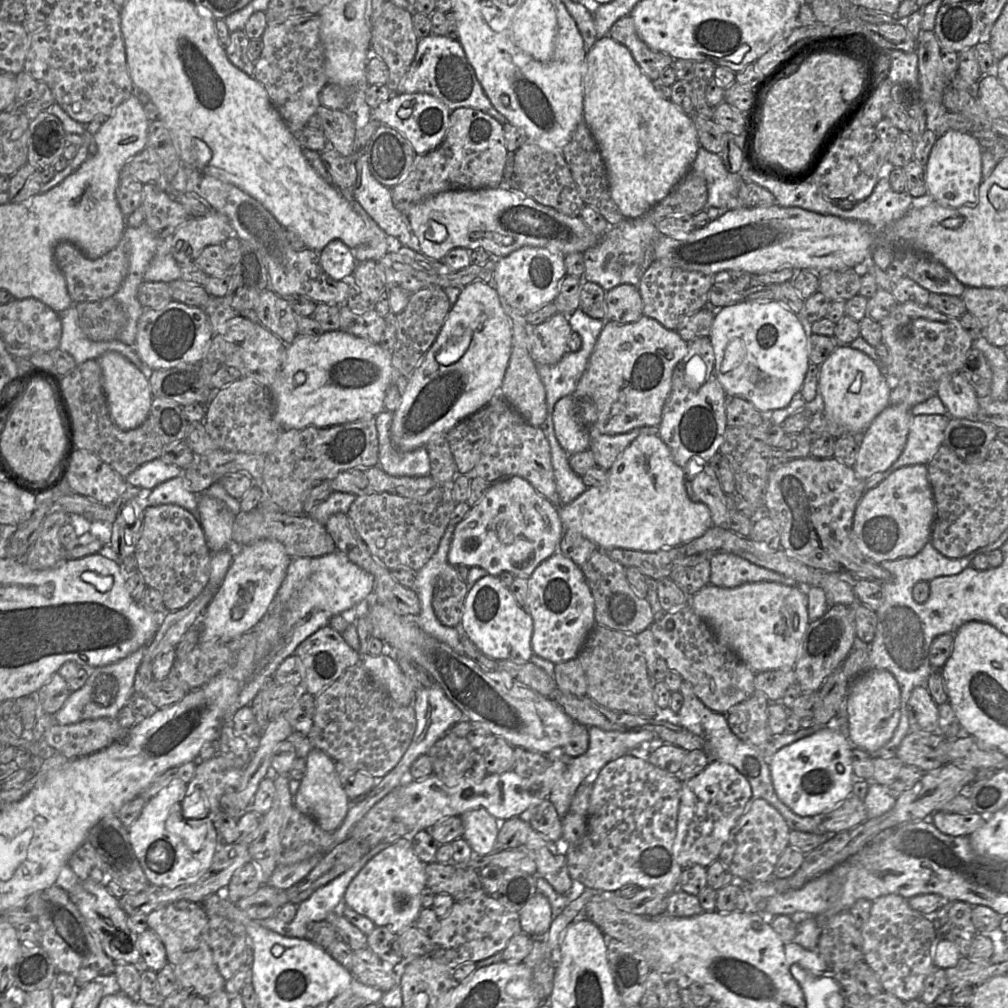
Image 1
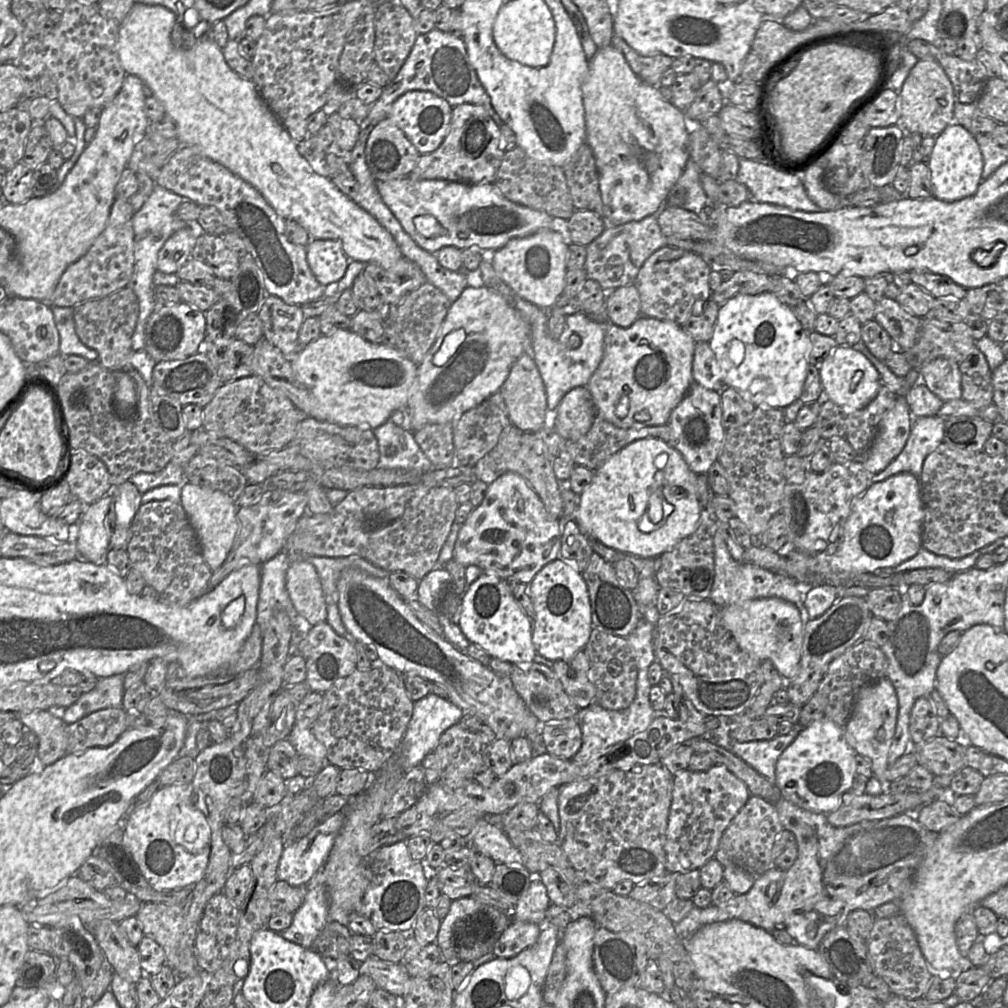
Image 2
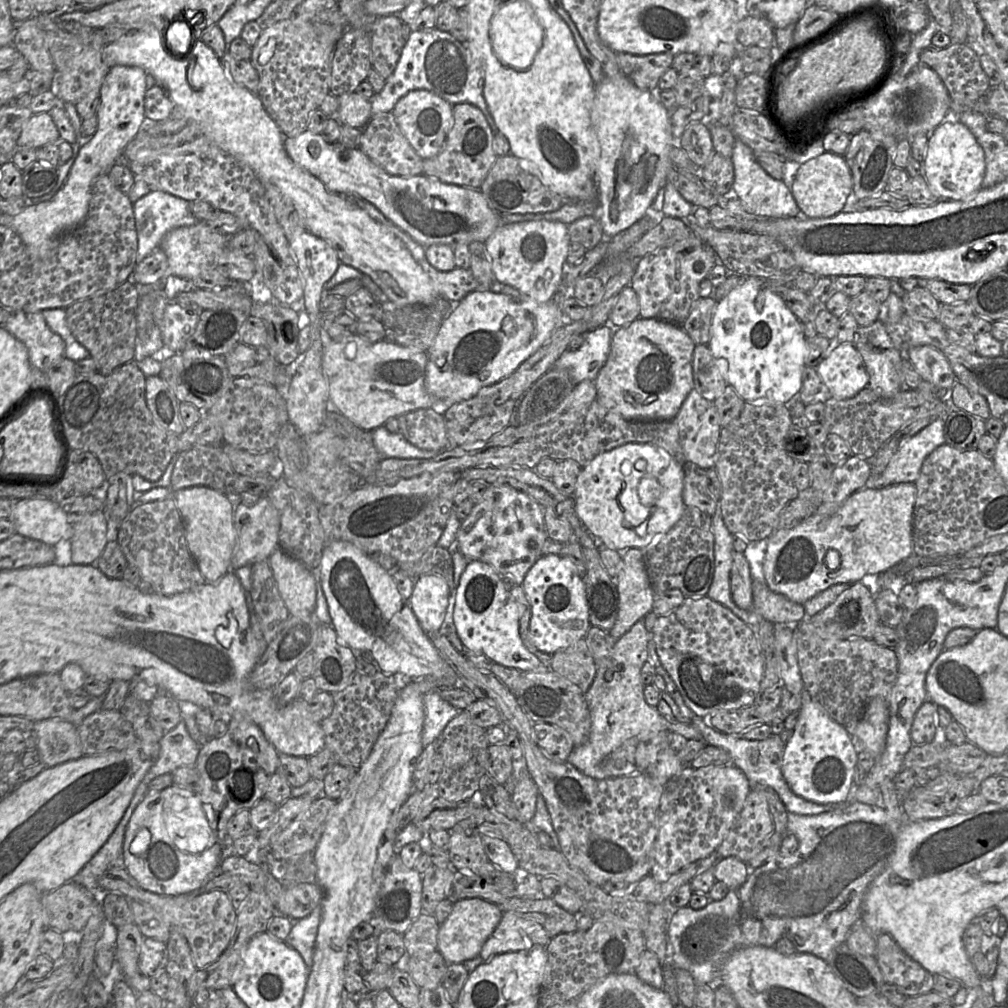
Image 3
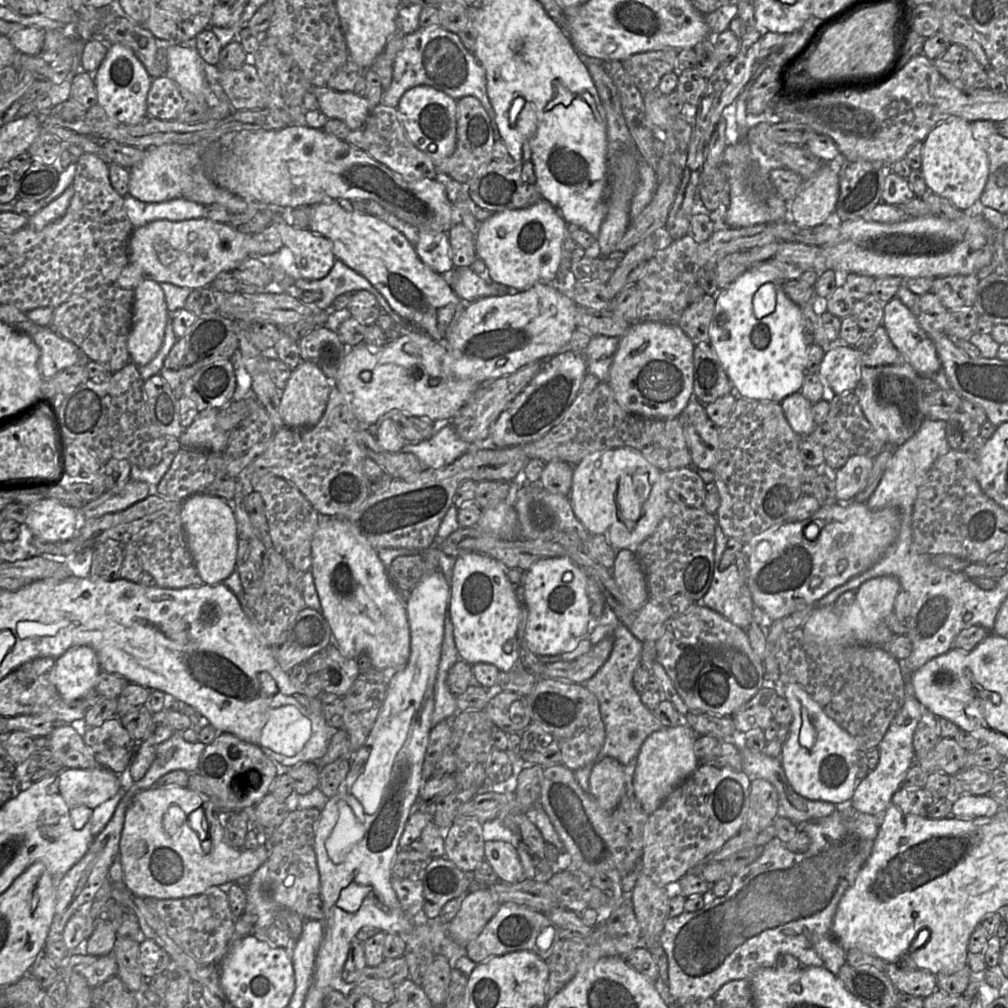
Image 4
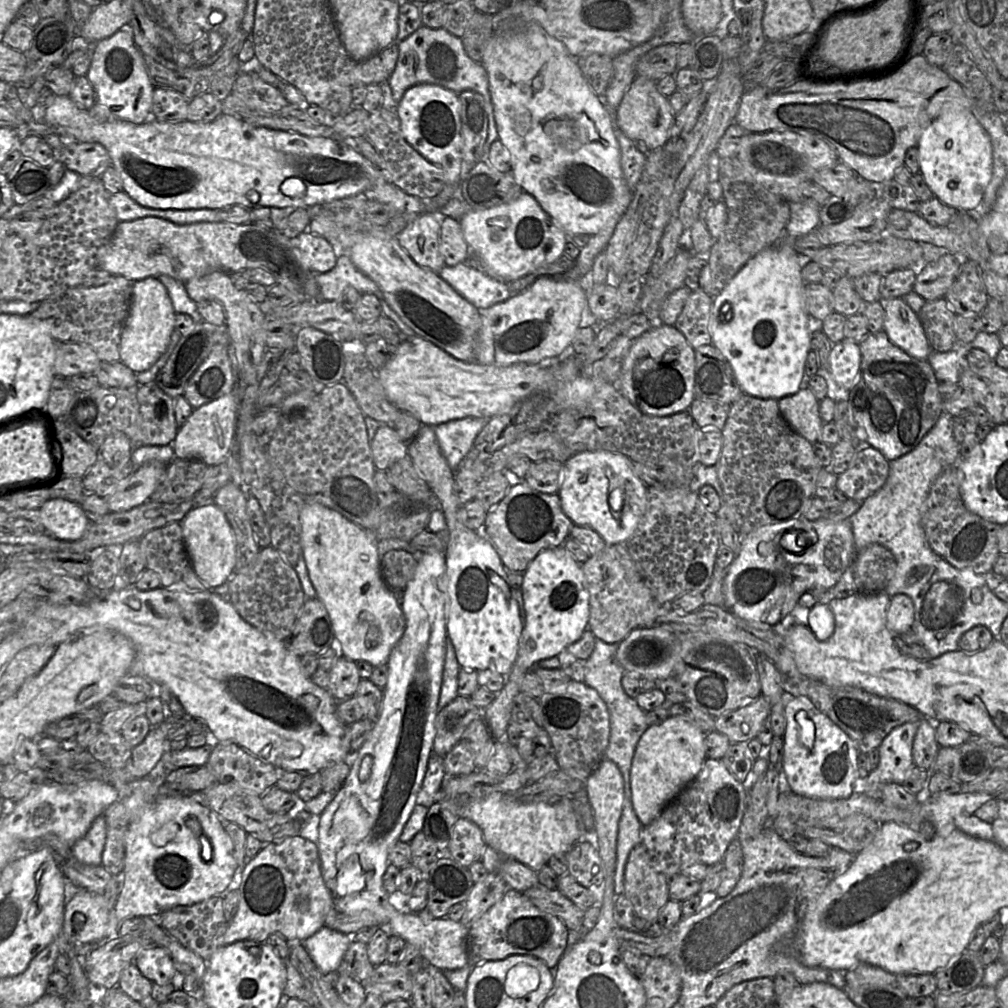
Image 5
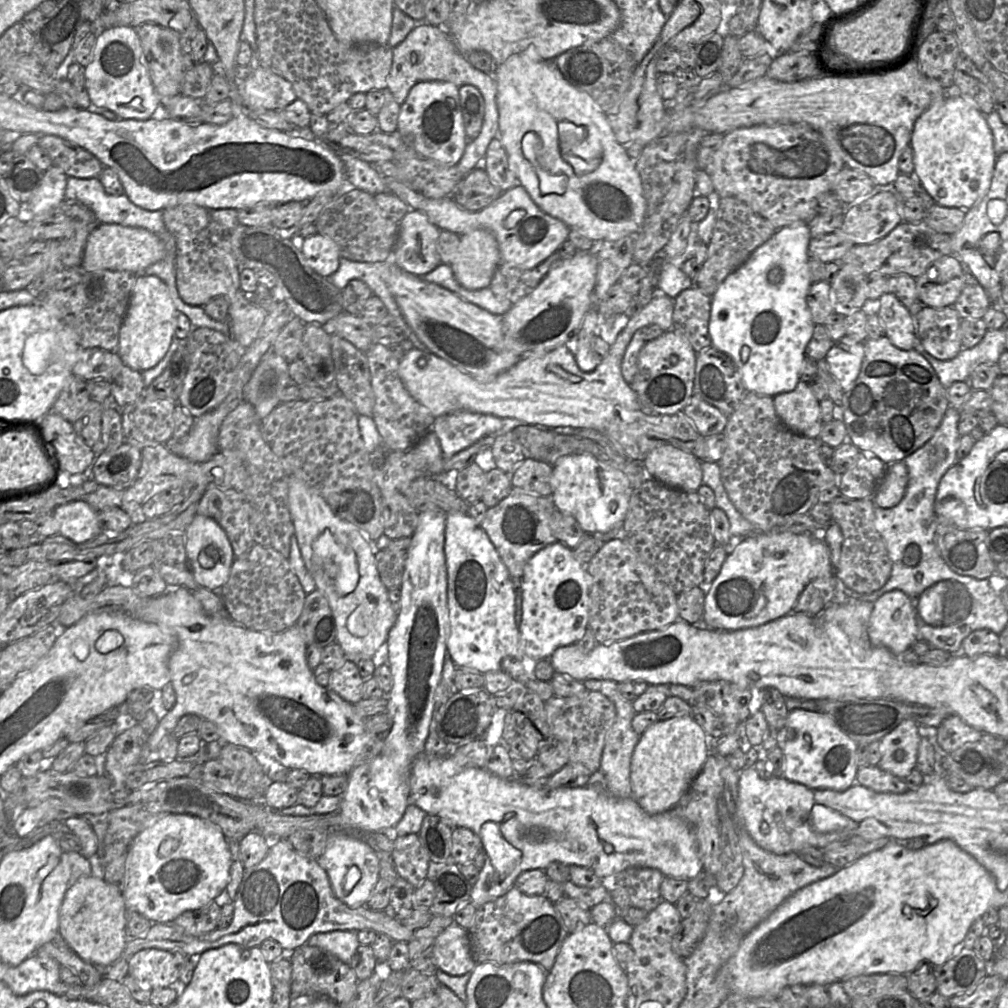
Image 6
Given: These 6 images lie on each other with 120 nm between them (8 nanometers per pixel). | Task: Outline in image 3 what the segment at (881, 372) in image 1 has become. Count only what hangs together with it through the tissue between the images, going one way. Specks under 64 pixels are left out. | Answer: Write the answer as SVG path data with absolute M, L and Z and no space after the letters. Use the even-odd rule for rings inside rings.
M853 343L834 344L815 369L829 395L836 399L852 398L869 383L863 358Z

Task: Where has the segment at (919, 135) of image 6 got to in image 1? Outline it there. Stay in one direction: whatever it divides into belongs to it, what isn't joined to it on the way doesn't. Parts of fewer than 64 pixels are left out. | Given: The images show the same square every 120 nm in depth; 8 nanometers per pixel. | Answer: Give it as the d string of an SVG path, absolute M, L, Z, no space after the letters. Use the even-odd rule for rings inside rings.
M949 130L938 137L925 167L928 193L934 201L946 208L978 202L978 190L983 181L982 151L982 146L971 133Z

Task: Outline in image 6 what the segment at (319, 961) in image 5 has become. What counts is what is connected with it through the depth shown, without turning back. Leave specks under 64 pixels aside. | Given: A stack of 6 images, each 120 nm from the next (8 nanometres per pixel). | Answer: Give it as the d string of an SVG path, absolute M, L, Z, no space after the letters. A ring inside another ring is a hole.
M335 930L330 932L320 932L312 935L307 944L324 949L348 964L360 946L357 932L349 930Z

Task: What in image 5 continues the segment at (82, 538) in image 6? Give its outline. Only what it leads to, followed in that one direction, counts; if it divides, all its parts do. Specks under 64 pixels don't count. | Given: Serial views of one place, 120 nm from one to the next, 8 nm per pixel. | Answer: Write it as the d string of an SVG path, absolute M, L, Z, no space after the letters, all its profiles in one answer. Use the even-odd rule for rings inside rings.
M48 499L40 511L46 532L61 540L78 540L90 524L79 503L68 499Z

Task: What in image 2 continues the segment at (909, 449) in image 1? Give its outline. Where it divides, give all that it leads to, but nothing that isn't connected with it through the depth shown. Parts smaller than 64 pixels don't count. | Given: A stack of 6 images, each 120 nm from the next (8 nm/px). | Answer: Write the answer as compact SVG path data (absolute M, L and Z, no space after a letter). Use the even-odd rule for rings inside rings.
M936 415L914 417L903 450L884 470L872 477L871 484L903 472L909 472L919 478L926 457L944 440L945 422Z

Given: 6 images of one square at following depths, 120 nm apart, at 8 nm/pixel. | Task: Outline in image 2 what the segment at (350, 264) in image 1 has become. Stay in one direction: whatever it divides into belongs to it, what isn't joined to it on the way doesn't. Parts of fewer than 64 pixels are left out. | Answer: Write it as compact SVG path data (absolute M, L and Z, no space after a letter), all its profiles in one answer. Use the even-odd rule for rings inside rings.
M313 239L305 248L309 268L323 286L337 284L352 261L345 255L339 240Z

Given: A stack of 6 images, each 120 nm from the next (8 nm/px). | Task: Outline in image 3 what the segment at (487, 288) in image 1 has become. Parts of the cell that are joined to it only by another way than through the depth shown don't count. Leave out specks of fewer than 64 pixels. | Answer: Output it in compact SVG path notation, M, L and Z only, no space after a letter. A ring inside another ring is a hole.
M489 289L470 292L453 306L443 320L431 348L427 351L425 388L434 398L452 406L474 397L483 387L493 385L512 375L532 356L566 320L556 303L540 303L529 297L515 300Z

